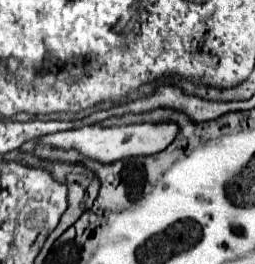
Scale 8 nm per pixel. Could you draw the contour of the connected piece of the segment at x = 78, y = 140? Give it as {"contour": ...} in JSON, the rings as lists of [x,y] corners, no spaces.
{"contour":[[[137,123],[137,125],[123,125],[123,127],[81,127],[81,129],[73,129],[73,131],[61,131],[61,133],[53,133],[53,135],[45,135],[39,141],[41,143],[49,143],[53,147],[61,147],[61,149],[79,149],[85,157],[91,157],[95,161],[101,163],[113,163],[119,159],[127,159],[127,157],[137,157],[137,155],[155,155],[163,149],[167,149],[175,135],[177,135],[179,127],[177,123]]]}

